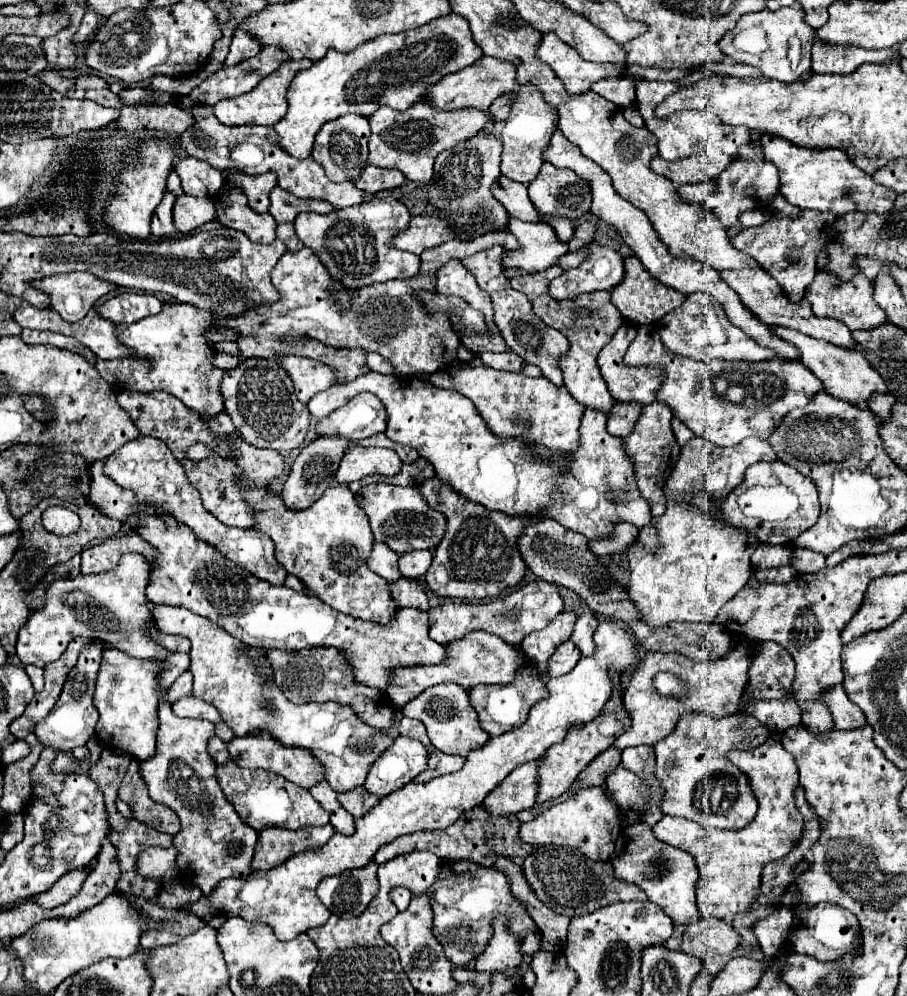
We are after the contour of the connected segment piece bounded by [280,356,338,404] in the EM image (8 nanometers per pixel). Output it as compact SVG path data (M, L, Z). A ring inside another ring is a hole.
M282 356L280 364L292 374L296 396L300 402L308 402L316 392L322 392L338 382L338 374L332 366L302 356Z

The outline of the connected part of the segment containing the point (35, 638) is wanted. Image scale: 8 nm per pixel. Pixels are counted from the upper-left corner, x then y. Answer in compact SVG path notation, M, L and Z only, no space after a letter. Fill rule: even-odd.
M126 554L114 570L104 574L94 576L80 574L76 578L52 582L46 590L44 608L36 610L18 632L16 656L24 666L26 664L46 666L64 654L72 638L88 634L90 638L104 640L114 648L126 650L126 654L134 658L164 660L166 650L146 636L146 624L152 618L144 592L146 586L148 586L148 562L140 554ZM80 610L88 610L88 626Z

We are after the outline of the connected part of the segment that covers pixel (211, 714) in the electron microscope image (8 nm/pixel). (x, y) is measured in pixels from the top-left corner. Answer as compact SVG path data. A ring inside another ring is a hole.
M194 696L190 698L182 698L180 702L174 702L172 704L172 710L176 716L182 716L182 718L202 718L202 720L208 720L208 722L222 722L218 710L214 710L208 702L202 702Z

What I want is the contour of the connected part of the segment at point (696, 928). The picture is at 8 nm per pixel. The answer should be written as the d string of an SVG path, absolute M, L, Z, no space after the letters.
M700 918L696 924L676 926L674 934L662 942L668 950L682 950L702 962L718 954L730 954L738 944L740 936L720 918Z

